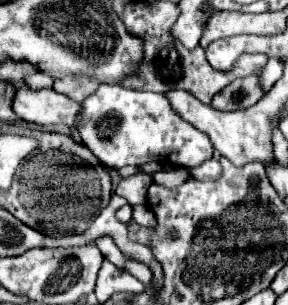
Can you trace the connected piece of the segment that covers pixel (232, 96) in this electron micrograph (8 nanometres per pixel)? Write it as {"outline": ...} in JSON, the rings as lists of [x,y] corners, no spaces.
{"outline":[[[252,74],[240,80],[234,80],[226,88],[222,88],[214,98],[212,98],[212,108],[222,110],[222,112],[234,112],[238,108],[248,108],[256,104],[264,96],[264,90],[260,86],[260,74]]]}

